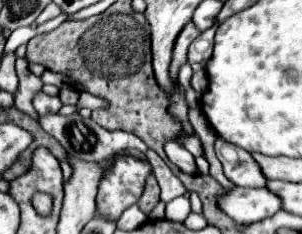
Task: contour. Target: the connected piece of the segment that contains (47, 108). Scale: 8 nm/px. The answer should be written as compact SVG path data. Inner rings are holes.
M37 92L37 96L33 96L33 108L37 108L39 114L57 114L61 108L61 100L59 96Z

